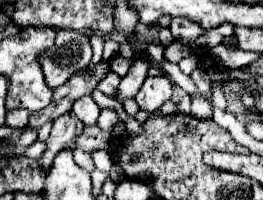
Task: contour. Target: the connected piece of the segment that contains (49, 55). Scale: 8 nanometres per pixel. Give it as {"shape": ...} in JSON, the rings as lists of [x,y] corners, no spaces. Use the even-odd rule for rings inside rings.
{"shape":[[[58,30],[52,48],[38,54],[44,80],[50,88],[62,86],[68,78],[82,72],[92,58],[92,46],[80,30]]]}

